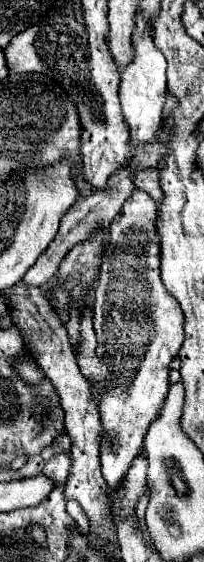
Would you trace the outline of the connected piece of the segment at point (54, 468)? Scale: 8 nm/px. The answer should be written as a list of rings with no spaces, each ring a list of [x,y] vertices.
[[[61,453],[61,455],[51,457],[51,459],[45,463],[43,473],[45,473],[49,479],[53,479],[57,485],[65,485],[67,475],[69,475],[69,469],[71,469],[71,455],[69,455],[69,453]]]

